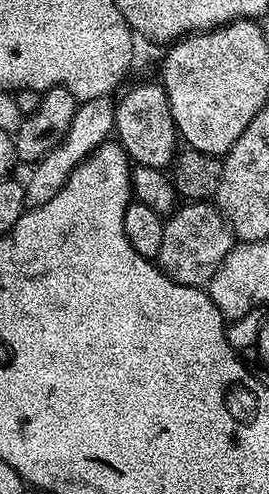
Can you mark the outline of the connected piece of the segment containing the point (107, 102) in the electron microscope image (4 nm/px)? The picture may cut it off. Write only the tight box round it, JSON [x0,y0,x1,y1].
[24,95,116,207]

